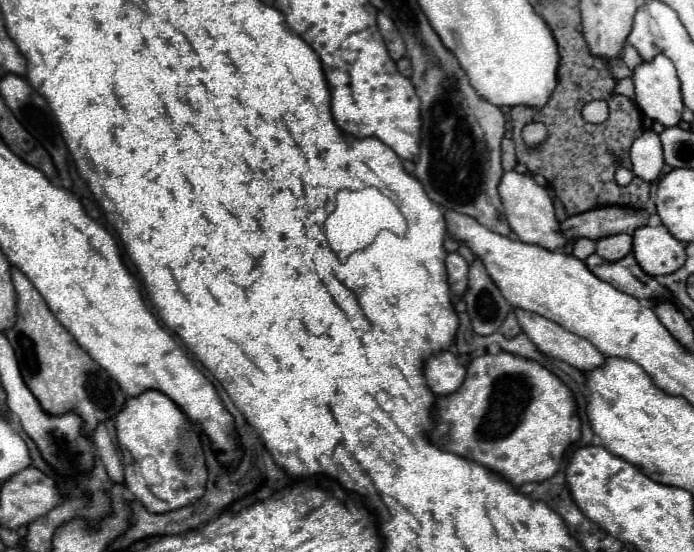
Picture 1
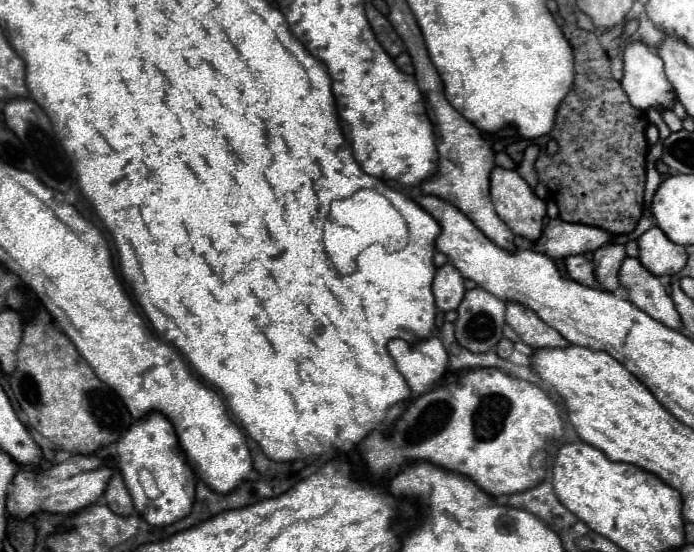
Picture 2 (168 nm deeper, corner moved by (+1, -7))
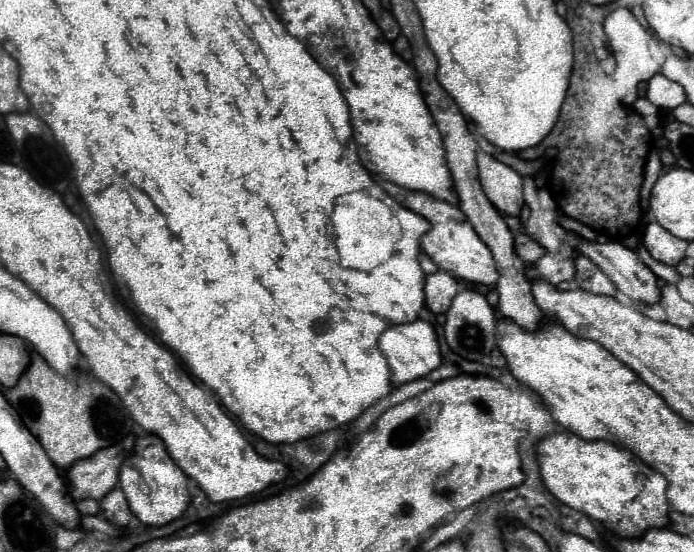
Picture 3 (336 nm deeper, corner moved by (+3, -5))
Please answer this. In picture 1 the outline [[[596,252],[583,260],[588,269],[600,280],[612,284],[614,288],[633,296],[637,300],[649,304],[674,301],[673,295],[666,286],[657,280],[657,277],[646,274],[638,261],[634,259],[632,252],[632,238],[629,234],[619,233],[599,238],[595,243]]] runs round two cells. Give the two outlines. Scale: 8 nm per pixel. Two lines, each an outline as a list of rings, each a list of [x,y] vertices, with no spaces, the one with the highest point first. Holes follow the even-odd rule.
[[[619,233],[599,238],[595,243],[595,254],[608,262],[618,262],[632,252],[632,238],[629,234]]]
[[[595,253],[583,261],[597,278],[637,300],[649,304],[674,301],[668,288],[646,274],[631,253],[618,262],[608,262]]]

